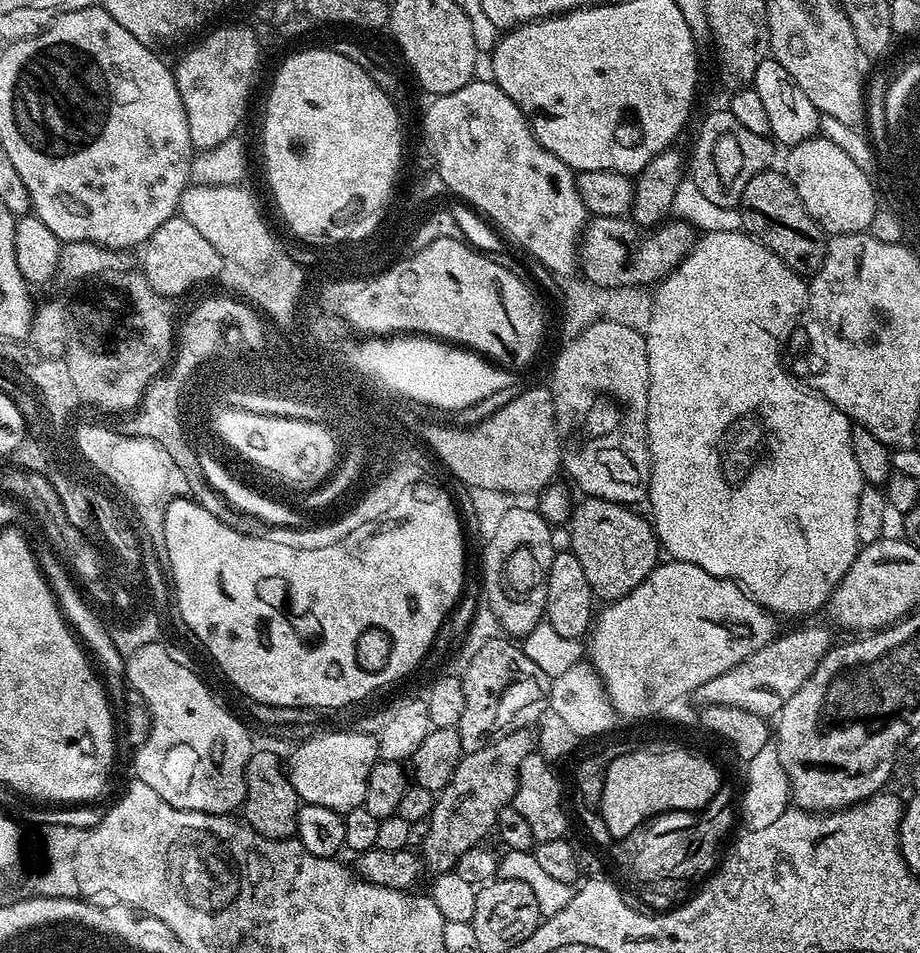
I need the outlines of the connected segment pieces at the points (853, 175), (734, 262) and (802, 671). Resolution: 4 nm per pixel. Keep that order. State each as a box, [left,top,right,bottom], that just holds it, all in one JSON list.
[[786,134,878,234],[644,230,866,618],[698,628,834,718]]

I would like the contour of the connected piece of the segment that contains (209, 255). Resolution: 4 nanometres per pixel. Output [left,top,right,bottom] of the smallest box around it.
[142,214,225,298]

